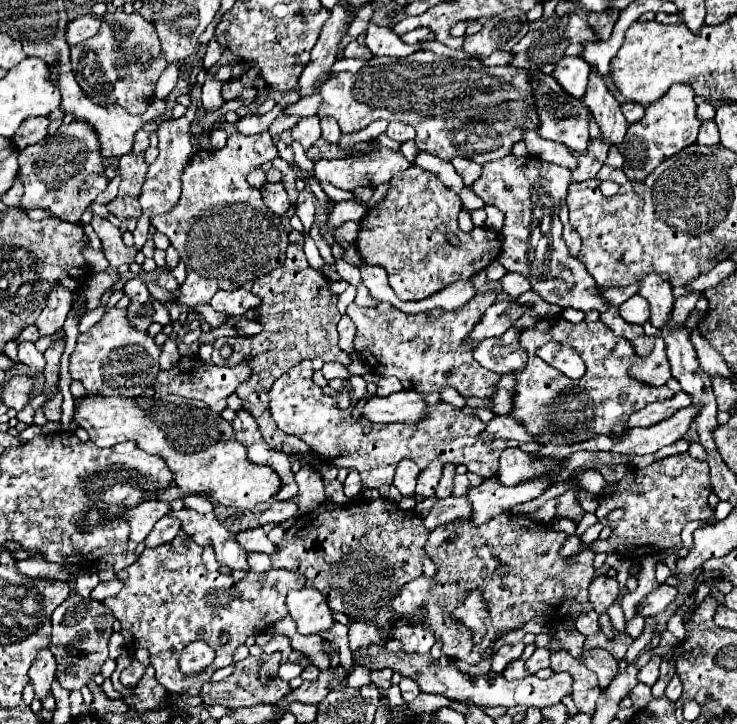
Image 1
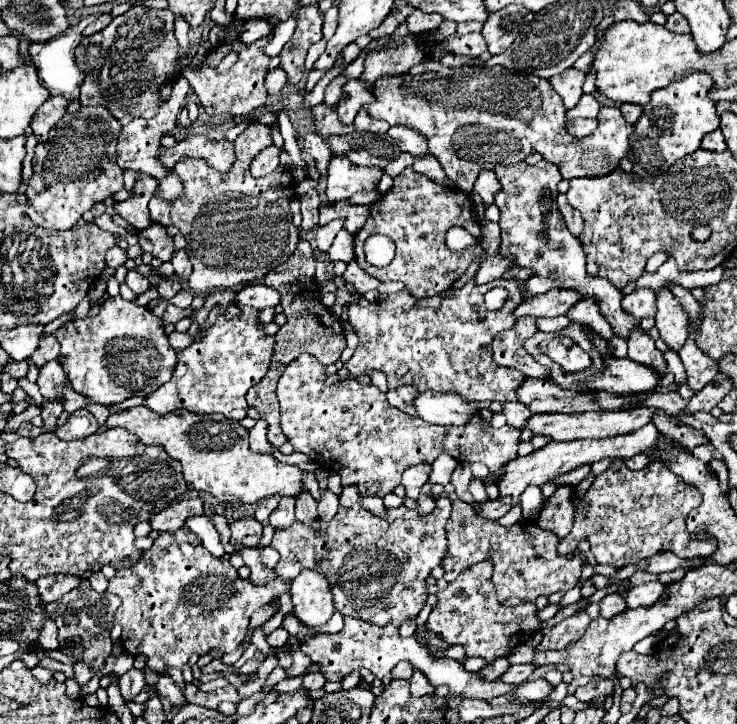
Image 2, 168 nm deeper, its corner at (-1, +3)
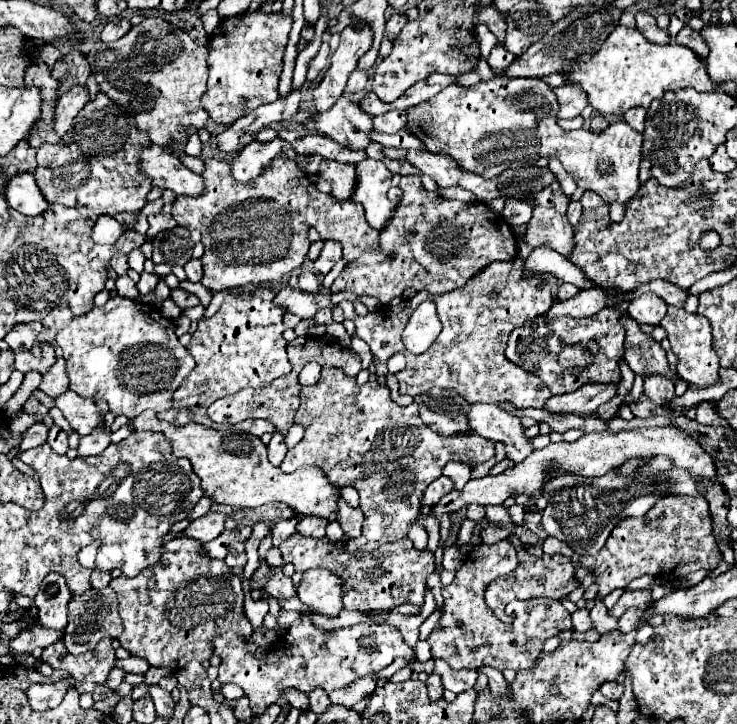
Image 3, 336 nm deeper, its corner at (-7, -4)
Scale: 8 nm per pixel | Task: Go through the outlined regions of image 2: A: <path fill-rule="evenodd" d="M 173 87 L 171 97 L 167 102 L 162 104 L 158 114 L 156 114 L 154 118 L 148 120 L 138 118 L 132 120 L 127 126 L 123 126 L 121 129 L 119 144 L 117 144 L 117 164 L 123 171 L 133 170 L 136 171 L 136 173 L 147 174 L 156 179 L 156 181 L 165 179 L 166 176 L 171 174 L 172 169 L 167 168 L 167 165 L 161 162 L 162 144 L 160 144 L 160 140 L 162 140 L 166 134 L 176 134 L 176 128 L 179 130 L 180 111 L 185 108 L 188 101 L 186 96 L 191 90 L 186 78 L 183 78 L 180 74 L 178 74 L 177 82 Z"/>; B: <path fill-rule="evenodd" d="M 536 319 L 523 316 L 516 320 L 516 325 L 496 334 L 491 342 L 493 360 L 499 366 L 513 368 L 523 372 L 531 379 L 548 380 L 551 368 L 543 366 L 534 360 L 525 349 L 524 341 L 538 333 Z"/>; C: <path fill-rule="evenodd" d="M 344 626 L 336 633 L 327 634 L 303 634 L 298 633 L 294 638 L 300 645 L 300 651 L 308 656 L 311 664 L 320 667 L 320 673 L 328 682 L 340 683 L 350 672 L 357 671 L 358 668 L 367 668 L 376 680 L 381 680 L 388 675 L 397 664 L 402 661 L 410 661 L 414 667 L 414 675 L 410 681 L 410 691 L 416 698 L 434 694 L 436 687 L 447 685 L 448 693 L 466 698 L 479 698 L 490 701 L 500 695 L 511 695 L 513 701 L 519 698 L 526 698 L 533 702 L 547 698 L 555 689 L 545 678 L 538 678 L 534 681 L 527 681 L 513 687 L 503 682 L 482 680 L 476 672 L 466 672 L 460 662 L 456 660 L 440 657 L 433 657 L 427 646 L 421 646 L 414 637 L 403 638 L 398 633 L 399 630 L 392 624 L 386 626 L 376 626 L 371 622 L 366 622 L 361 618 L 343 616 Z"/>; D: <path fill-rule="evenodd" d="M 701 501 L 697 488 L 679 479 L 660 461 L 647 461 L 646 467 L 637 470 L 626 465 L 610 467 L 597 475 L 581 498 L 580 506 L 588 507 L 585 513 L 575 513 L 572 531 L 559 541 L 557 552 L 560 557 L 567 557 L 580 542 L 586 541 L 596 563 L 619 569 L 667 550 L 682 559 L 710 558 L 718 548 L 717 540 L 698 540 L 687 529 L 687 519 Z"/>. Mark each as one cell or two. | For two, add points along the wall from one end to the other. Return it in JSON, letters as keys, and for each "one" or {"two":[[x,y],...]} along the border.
{"A":"one","B":"one","C":{"two":[[415,670],[418,669],[435,687]]},"D":"one"}

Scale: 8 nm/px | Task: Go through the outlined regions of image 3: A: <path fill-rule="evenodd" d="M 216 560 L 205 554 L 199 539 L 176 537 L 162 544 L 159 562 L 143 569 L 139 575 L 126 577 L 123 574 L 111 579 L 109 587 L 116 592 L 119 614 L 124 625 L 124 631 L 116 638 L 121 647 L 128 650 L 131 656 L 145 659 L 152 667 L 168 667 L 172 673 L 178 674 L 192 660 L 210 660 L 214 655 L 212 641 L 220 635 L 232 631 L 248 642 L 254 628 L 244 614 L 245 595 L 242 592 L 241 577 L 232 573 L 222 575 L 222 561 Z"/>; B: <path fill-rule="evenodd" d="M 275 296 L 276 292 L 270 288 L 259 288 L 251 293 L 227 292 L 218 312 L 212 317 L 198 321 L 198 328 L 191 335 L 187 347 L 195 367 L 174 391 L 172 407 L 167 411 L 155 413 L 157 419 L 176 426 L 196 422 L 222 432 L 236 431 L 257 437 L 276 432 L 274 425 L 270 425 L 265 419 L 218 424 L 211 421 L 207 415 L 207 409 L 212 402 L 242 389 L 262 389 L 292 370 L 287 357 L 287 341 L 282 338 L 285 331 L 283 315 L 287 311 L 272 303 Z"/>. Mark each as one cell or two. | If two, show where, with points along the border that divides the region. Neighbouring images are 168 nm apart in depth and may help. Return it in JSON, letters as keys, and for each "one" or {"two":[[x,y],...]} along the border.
{"A":"one","B":"one"}

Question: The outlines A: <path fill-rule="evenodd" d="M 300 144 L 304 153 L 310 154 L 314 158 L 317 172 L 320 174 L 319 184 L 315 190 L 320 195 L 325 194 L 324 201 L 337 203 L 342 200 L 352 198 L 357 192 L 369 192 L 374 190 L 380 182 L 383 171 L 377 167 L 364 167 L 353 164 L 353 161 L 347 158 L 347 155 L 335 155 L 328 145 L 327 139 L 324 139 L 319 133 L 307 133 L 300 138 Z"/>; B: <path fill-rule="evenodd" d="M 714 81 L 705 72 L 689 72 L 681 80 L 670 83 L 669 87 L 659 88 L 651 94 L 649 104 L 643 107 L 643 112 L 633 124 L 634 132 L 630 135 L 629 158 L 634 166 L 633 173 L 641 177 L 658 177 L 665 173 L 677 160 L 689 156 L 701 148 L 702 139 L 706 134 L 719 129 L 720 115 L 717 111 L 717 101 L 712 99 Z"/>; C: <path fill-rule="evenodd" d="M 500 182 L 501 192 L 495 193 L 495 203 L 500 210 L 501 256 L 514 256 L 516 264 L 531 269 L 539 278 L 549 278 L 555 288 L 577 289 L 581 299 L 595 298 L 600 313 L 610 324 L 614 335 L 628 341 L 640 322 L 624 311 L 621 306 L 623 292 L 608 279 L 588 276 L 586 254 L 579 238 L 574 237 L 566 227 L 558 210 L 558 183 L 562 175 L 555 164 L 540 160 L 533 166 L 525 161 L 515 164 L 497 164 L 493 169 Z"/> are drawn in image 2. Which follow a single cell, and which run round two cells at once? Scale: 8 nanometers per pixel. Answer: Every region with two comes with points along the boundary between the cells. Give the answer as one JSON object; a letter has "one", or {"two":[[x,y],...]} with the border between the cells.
{"A":{"two":[[334,154],[327,165],[327,174],[323,186],[324,192]]},"B":"one","C":"one"}

